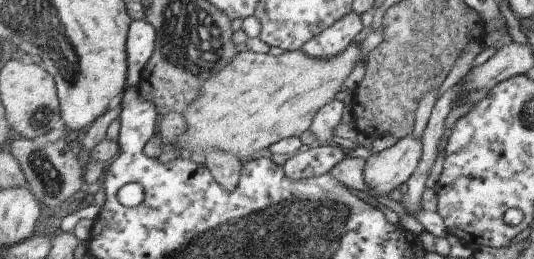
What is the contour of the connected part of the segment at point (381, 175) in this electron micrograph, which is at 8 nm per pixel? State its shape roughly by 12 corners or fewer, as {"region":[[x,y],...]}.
{"region":[[424,134],[373,154],[364,168],[369,195],[411,184]]}

